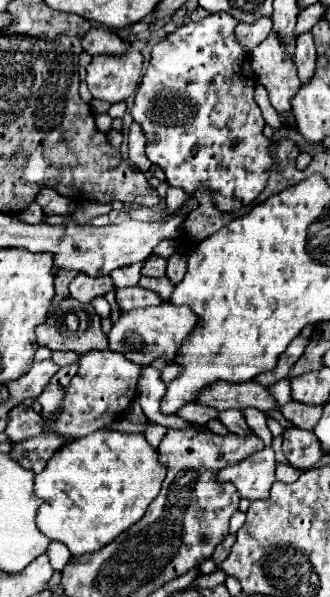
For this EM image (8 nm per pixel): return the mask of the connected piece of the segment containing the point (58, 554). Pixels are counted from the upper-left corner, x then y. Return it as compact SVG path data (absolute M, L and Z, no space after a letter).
M52 541L50 543L50 547L48 547L48 557L50 557L50 565L56 569L56 571L62 571L64 569L64 565L70 561L70 551L68 551L68 547L66 545L62 545L62 543L58 543L58 541Z

